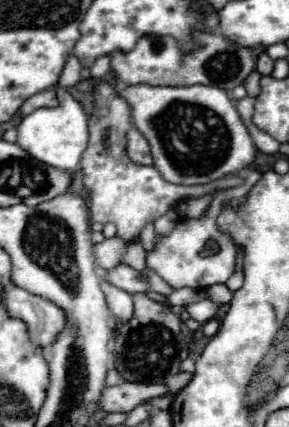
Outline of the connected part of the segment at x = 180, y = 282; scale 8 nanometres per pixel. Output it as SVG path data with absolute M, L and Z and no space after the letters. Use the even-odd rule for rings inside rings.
M251 170L249 176L245 178L245 182L237 188L229 188L229 190L223 190L223 192L217 192L213 196L213 202L207 210L207 214L199 220L181 220L175 230L169 234L169 236L157 236L157 242L155 242L155 250L153 252L147 252L147 268L155 270L161 278L165 278L173 288L197 288L197 290L205 290L209 286L215 286L215 284L223 284L231 278L231 274L235 272L235 254L237 254L237 246L233 246L233 240L223 234L219 228L217 228L217 216L221 212L221 208L227 204L227 202L241 202L241 200L247 200L247 194L249 190L255 186L255 182L261 178L261 174L257 170ZM207 240L217 240L219 242L219 252L215 256L201 256L201 250L205 246Z

